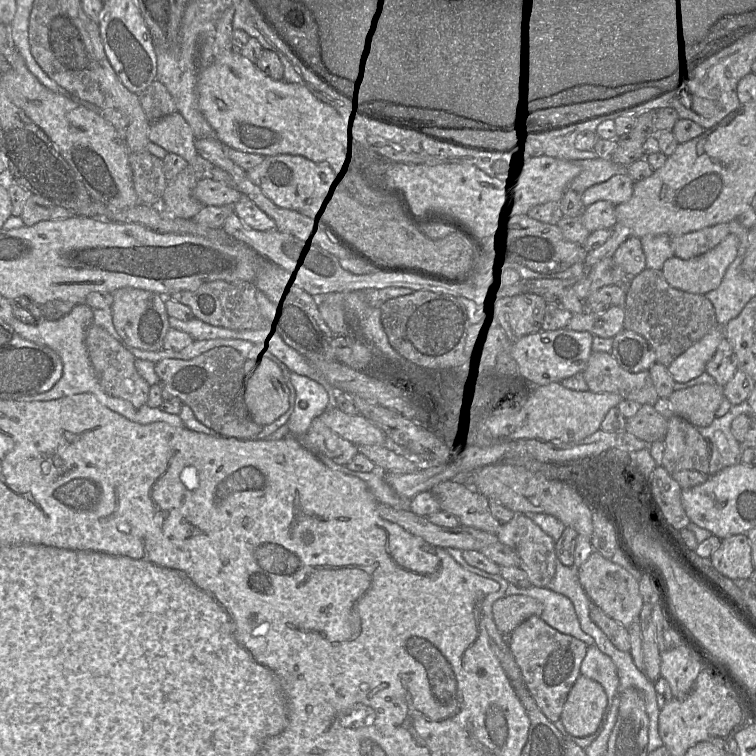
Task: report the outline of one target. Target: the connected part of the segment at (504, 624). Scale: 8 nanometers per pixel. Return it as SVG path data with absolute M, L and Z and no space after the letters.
M507 595L493 604L493 620L502 634L511 633L531 616L540 616L544 610L541 601L526 595Z

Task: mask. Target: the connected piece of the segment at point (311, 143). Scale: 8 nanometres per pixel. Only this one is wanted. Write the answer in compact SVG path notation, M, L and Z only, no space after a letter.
M233 50L215 59L199 72L197 94L201 113L224 147L263 156L299 155L316 163L326 163L331 170L338 167L344 157L361 144L358 135L348 127L332 106L319 100L302 85L273 80L255 63L243 57L239 50Z

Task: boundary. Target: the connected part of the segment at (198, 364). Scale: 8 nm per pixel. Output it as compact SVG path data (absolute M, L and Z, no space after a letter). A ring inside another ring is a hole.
M222 346L213 348L209 351L206 351L199 356L196 356L190 360L183 360L183 359L175 359L175 358L166 358L162 359L155 363L155 372L159 377L159 382L162 384L165 388L168 389L168 391L173 394L174 396L178 397L182 404L188 405L195 417L205 426L209 427L210 429L214 430L217 434L228 437L228 438L236 438L241 440L253 440L258 439L258 436L260 432L262 431L261 425L255 423L248 411L248 408L246 406L246 379L244 378L244 369L243 369L243 357L239 354L237 350L235 350L232 347L229 346Z

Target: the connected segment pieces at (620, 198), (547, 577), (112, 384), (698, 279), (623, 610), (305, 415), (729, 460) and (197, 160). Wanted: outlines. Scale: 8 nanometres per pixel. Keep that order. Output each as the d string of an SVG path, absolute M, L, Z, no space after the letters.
M627 172L616 174L608 180L595 184L581 193L583 206L587 207L594 202L605 200L615 206L628 201L634 190L635 181Z
M524 513L502 524L496 536L516 552L531 585L546 587L556 572L556 541Z
M92 323L85 333L85 344L90 361L102 390L109 396L131 402L135 407L145 405L150 385L139 375L135 368L135 357L126 349L128 346L112 337L104 328Z
M729 234L708 252L683 260L673 256L664 262L662 273L674 288L705 295L719 287L729 265L737 256L739 239Z
M594 551L578 568L578 578L591 602L625 628L639 619L644 601L639 592L638 577L633 576L622 566Z
M289 372L289 376L290 382L295 390L295 404L286 423L290 432L288 436L303 436L315 418L319 417L328 408L334 406L332 405L331 395L322 385L295 372Z
M746 402L733 405L725 415L715 417L711 425L697 427L700 434L712 443L709 475L741 462L742 444L733 436L731 424L742 413L751 416L751 407Z
M175 112L150 123L148 139L168 153L184 158L193 168L198 169L200 178L211 178L211 169L214 165L196 152L196 138L180 113Z

